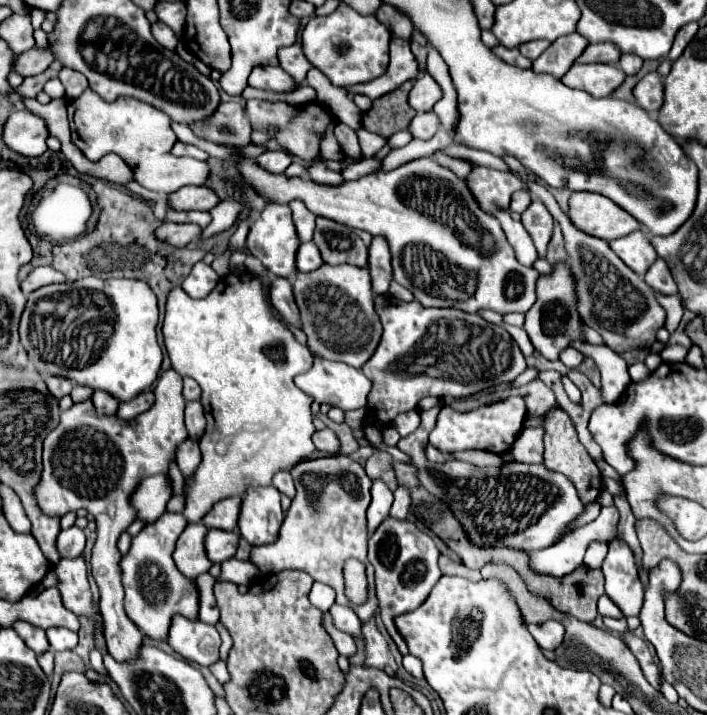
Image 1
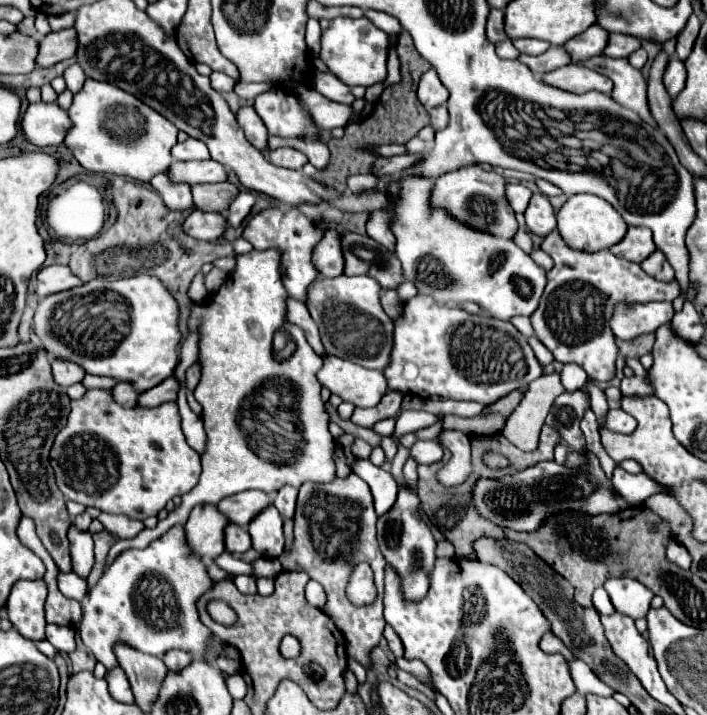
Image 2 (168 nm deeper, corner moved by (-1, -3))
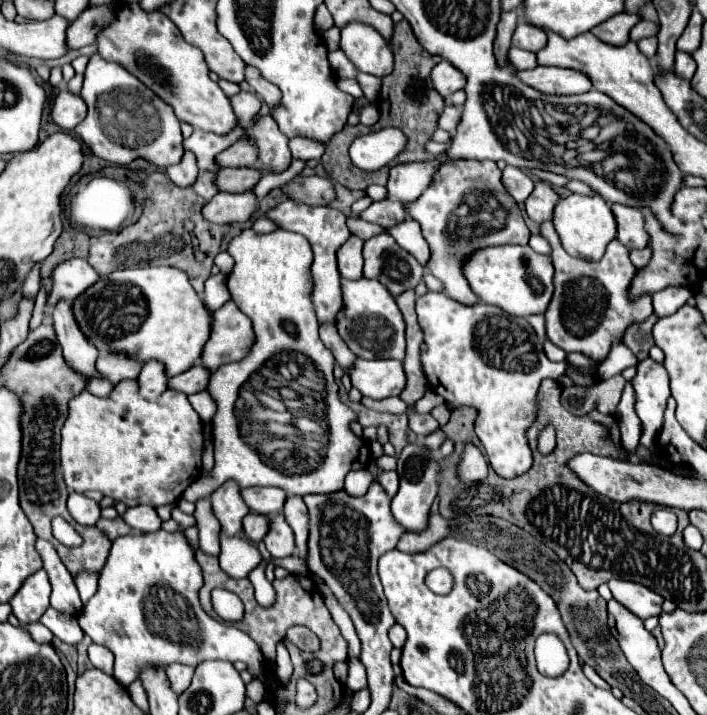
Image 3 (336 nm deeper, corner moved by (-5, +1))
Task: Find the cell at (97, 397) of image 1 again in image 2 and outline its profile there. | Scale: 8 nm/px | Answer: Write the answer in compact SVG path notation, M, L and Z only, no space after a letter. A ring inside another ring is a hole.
M119 382L113 388L113 396L115 396L115 400L119 400L119 404L123 404L127 408L133 408L133 406L137 406L139 392L135 390L135 386L131 382Z

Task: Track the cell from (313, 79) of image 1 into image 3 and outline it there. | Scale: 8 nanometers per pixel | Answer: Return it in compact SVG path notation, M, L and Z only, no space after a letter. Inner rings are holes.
M337 78L337 84L339 84L339 90L343 90L343 92L347 92L347 94L351 94L353 98L361 98L363 96L363 92L361 92L361 88L359 88L359 84L357 84L357 80L345 80L345 78Z

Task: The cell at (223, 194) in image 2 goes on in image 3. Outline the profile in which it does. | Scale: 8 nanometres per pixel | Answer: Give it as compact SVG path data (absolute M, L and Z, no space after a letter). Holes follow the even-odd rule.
M223 168L215 174L215 186L219 192L247 192L261 178L259 170L253 168Z

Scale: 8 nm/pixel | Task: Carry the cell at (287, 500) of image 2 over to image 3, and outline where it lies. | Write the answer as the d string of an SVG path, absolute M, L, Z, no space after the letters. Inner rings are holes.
M287 496L285 500L285 520L287 524L293 528L295 532L295 548L297 548L297 556L299 558L305 558L307 556L307 520L309 520L309 514L307 514L307 506L303 502L301 496Z

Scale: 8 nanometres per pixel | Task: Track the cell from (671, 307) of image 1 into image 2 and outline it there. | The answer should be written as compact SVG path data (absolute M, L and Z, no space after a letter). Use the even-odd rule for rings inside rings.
M557 230L543 238L541 250L555 260L555 266L547 272L543 300L531 316L535 336L551 350L557 362L579 364L595 382L611 380L615 376L615 360L619 352L615 334L609 326L615 306L621 302L633 306L655 300L675 300L681 292L677 278L671 282L655 280L653 276L645 274L639 264L627 262L609 250L595 254L571 250Z

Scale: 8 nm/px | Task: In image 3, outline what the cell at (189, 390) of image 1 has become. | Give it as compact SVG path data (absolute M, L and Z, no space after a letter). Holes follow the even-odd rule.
M227 302L213 312L211 336L201 352L201 364L215 372L221 364L241 360L253 346L255 334L251 320L233 304Z

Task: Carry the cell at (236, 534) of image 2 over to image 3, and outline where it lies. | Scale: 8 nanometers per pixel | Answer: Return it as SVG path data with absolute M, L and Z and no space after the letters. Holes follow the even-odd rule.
M249 512L249 514L243 518L243 534L245 534L245 538L249 538L251 542L255 542L255 544L261 542L263 536L267 534L267 530L269 530L267 516Z

